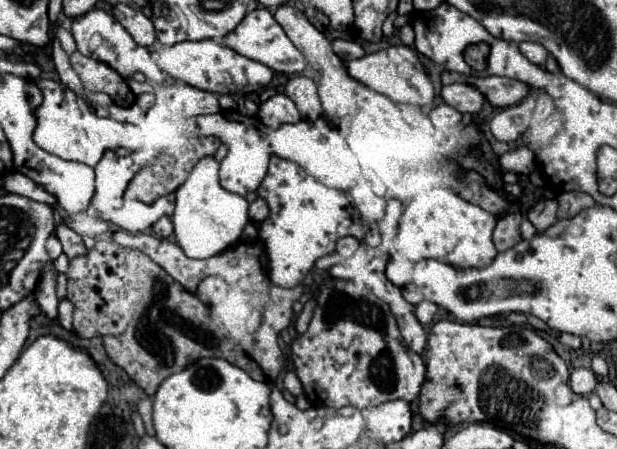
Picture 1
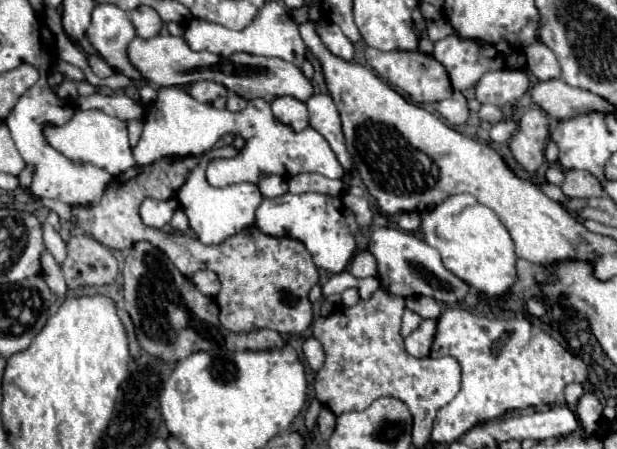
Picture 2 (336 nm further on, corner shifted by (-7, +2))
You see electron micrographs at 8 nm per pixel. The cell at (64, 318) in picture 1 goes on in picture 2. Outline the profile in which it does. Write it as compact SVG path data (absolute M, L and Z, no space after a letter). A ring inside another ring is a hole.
M43 252L41 256L41 264L43 264L43 278L45 282L49 284L49 288L57 294L57 296L65 296L67 294L67 286L65 286L65 280L63 280L63 272L61 268L57 266L55 258L51 256L51 252Z

